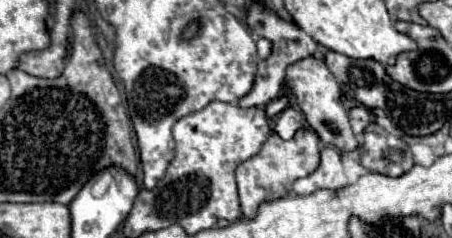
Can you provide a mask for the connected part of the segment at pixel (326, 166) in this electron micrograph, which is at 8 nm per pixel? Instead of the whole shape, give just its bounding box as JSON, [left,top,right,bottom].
[294,146,348,196]

